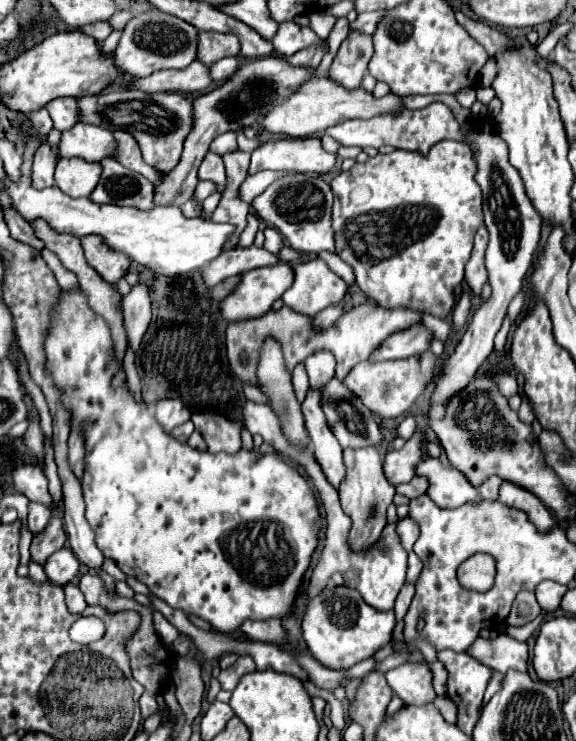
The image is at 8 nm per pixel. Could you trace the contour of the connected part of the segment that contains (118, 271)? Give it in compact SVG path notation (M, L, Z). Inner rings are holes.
M90 234L88 238L80 238L80 242L82 242L88 264L108 284L116 284L128 272L130 258L116 250L108 250L108 246L104 246L104 242L100 242L100 238L96 238L96 234Z

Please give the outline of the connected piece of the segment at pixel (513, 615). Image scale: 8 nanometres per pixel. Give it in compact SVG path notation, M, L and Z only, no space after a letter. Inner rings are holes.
M522 590L516 596L516 600L514 600L514 606L512 606L512 610L510 610L508 618L506 618L506 624L510 624L510 626L524 626L526 622L534 620L538 614L540 614L540 606L538 606L534 594Z

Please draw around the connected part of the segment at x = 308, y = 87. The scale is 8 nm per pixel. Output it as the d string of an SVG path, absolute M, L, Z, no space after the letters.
M312 78L302 84L282 106L272 108L272 112L268 112L268 116L262 120L262 126L276 134L312 136L352 118L374 118L376 114L392 114L392 110L404 110L402 98L392 92L382 98L376 98L364 88L348 90L338 82L332 82L330 78Z

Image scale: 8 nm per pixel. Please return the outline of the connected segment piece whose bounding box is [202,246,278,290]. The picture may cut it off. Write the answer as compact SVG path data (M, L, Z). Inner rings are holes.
M232 248L226 254L220 254L216 260L212 260L208 266L202 268L202 280L212 290L216 284L224 282L226 278L244 274L248 270L260 268L260 266L272 266L278 258L270 254L266 248Z

